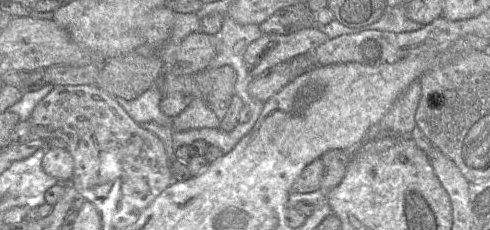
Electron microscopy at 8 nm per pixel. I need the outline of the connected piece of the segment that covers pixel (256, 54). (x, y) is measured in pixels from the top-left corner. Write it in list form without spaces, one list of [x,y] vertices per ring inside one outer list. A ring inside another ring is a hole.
[[[318,26],[288,35],[265,34],[249,44],[243,57],[254,78],[271,67],[314,50],[328,40],[329,37]]]

